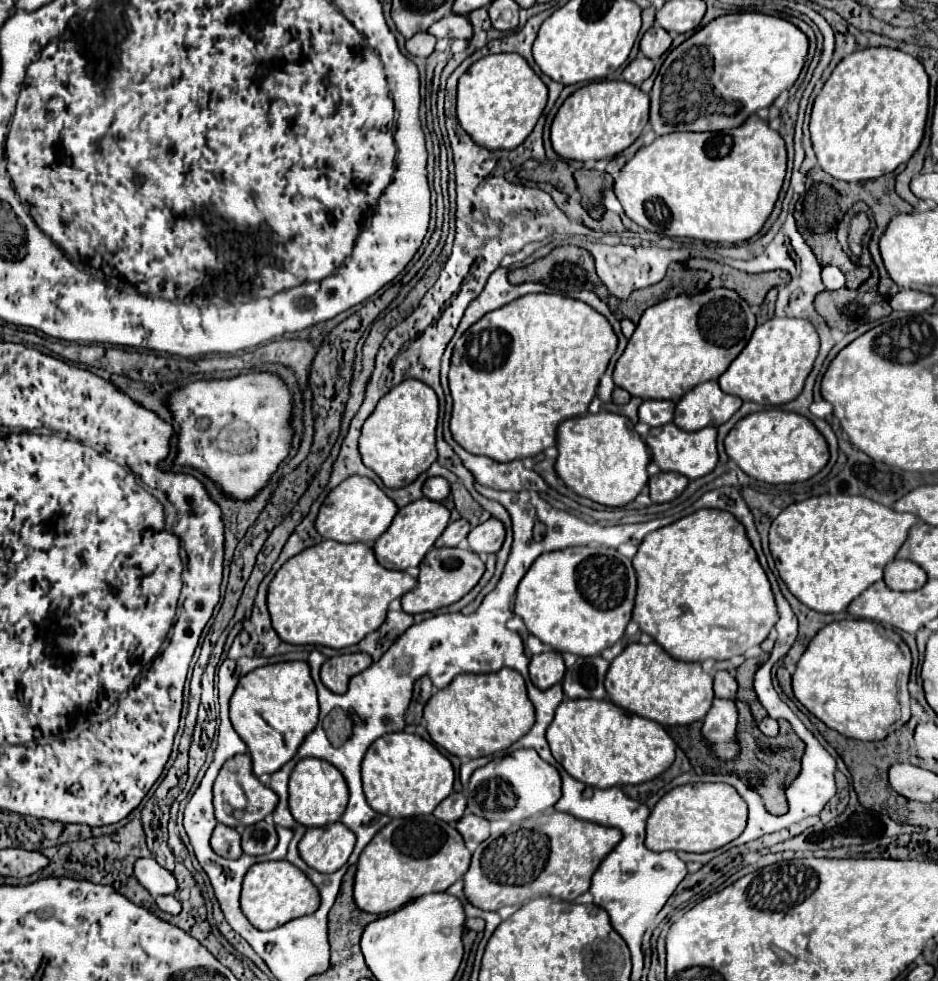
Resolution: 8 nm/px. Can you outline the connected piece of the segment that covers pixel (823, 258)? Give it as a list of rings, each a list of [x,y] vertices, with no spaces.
[[[813,168],[807,174],[809,180],[809,202],[807,202],[807,212],[799,212],[799,216],[807,216],[811,220],[797,220],[799,232],[803,234],[803,238],[807,240],[807,244],[813,248],[815,256],[819,258],[821,266],[837,266],[845,278],[847,278],[847,288],[857,288],[863,280],[869,278],[869,270],[867,268],[859,268],[855,266],[849,256],[841,250],[837,236],[835,236],[835,228],[839,218],[845,216],[845,212],[859,200],[859,184],[849,184],[849,182],[841,182],[841,180],[833,180],[827,172],[823,172],[821,168]]]

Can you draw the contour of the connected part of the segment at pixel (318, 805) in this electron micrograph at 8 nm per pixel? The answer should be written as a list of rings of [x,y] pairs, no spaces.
[[[319,758],[299,760],[289,776],[289,810],[293,818],[305,828],[337,822],[347,806],[347,798],[349,794],[345,778],[329,762],[323,762]]]

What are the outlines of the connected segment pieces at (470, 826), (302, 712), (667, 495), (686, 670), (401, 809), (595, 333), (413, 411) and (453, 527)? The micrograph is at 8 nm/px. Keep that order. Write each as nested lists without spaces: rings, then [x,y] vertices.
[[[465,814],[459,822],[457,822],[457,830],[459,834],[465,838],[465,846],[473,853],[479,842],[483,842],[483,838],[489,838],[489,822],[485,818],[479,818],[475,814]]]
[[[279,662],[255,668],[243,676],[231,696],[229,716],[235,732],[251,752],[253,774],[277,772],[295,756],[305,736],[317,726],[317,688],[307,662]]]
[[[659,472],[649,478],[649,498],[653,504],[663,504],[675,500],[685,488],[689,480],[675,472]]]
[[[629,644],[609,666],[605,690],[615,706],[661,726],[685,726],[703,720],[713,704],[713,678],[699,662],[671,658],[659,644]]]
[[[391,732],[377,738],[367,748],[361,764],[361,782],[367,804],[389,818],[431,814],[435,806],[451,794],[453,780],[455,772],[451,762],[433,744],[407,732]]]
[[[529,294],[529,296],[521,296],[515,302],[493,310],[491,314],[485,314],[485,318],[481,318],[479,322],[475,322],[455,344],[453,348],[453,356],[451,356],[451,370],[449,370],[449,390],[453,396],[453,412],[451,412],[451,436],[455,442],[459,442],[459,446],[463,446],[467,452],[477,454],[477,456],[489,456],[495,462],[509,462],[509,460],[521,460],[527,456],[537,456],[541,454],[545,448],[555,446],[555,430],[559,426],[559,422],[573,418],[573,416],[581,416],[587,412],[589,402],[595,398],[597,394],[597,384],[613,356],[613,352],[617,350],[617,336],[611,328],[611,324],[607,322],[605,316],[601,316],[597,310],[593,310],[591,306],[587,306],[585,302],[573,300],[573,298],[563,298],[559,294]]]
[[[403,380],[393,386],[375,406],[361,428],[359,454],[387,488],[403,488],[417,480],[435,460],[435,428],[439,416],[439,400],[433,388],[419,380]]]
[[[457,520],[457,522],[451,522],[445,530],[443,530],[443,534],[437,538],[437,542],[435,542],[435,546],[437,548],[443,548],[443,546],[457,546],[467,534],[469,534],[469,522],[467,520]]]

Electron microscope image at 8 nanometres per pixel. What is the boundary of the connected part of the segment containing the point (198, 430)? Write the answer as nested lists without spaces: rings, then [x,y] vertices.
[[[247,372],[247,374],[239,374],[239,376],[233,376],[233,378],[227,378],[227,380],[199,380],[199,382],[191,382],[187,384],[185,388],[177,390],[171,394],[169,398],[169,408],[175,416],[175,420],[181,424],[181,434],[179,434],[179,454],[177,454],[177,464],[179,466],[193,466],[193,468],[199,468],[203,474],[207,474],[213,482],[217,482],[221,486],[223,492],[227,492],[229,496],[237,498],[237,500],[247,500],[251,496],[255,496],[265,484],[267,480],[271,478],[271,474],[277,470],[279,462],[289,454],[289,448],[291,448],[291,438],[293,438],[293,430],[289,426],[289,420],[291,420],[291,392],[287,390],[287,386],[283,384],[281,378],[269,374],[269,372]]]

